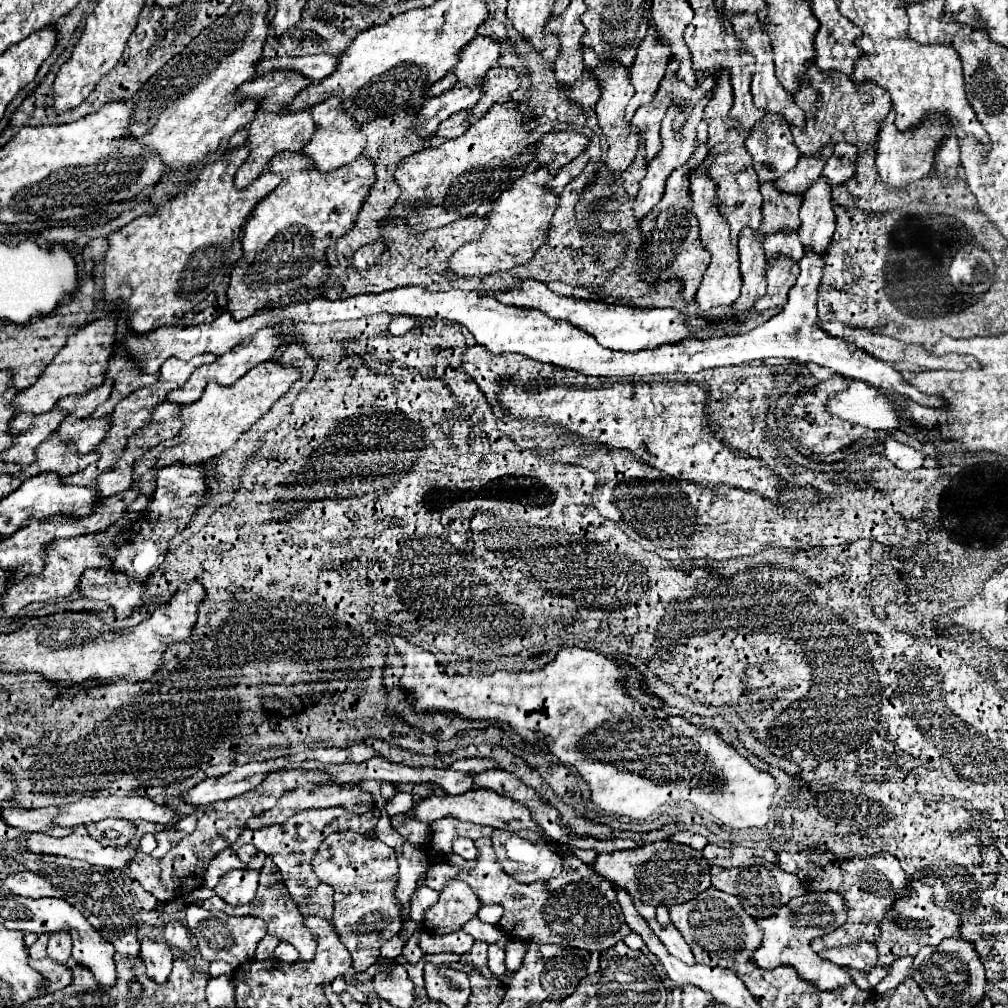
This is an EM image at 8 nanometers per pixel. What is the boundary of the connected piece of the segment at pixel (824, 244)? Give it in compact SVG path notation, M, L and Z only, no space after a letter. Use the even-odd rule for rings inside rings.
M824 178L812 184L804 194L800 206L800 242L804 248L812 248L816 254L824 254L834 234L834 212L830 204L830 186Z

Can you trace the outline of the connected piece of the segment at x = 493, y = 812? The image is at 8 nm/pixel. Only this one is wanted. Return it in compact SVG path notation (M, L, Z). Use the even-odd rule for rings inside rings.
M468 790L468 794L434 794L430 798L424 798L420 802L414 804L414 808L410 812L406 812L406 818L414 818L418 822L424 822L424 824L430 824L430 822L436 822L440 818L446 818L446 816L454 816L458 820L464 820L464 822L476 822L476 824L484 824L484 826L492 826L492 828L504 828L508 832L516 832L516 830L522 830L522 828L532 828L532 830L540 830L540 826L530 818L530 812L506 798L506 796L500 796L500 794L492 794L492 790Z

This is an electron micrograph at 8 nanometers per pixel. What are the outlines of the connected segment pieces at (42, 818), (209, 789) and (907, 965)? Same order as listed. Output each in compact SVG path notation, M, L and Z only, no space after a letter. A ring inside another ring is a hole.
M4 808L2 818L8 826L26 830L26 832L40 832L46 836L66 836L72 828L58 828L52 824L52 818L58 814L58 808Z
M266 760L266 762L252 762L248 766L234 768L232 772L220 776L220 778L206 778L188 792L180 794L182 802L202 808L210 802L216 800L228 800L234 796L240 796L252 788L256 788L270 772L278 768L276 760Z
M898 958L892 962L888 976L874 986L874 994L884 994L886 990L896 988L908 976L912 976L912 958Z

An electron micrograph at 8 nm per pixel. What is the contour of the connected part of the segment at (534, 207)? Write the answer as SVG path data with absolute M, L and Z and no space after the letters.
M540 168L532 174L524 174L520 182L508 186L508 190L504 190L504 194L496 198L492 208L486 212L486 232L480 234L480 238L460 246L452 254L448 270L456 276L484 276L498 270L510 270L516 264L526 264L528 258L534 256L536 248L542 246L550 218L558 204L558 196L544 190L544 184L548 184L550 178L552 172Z

